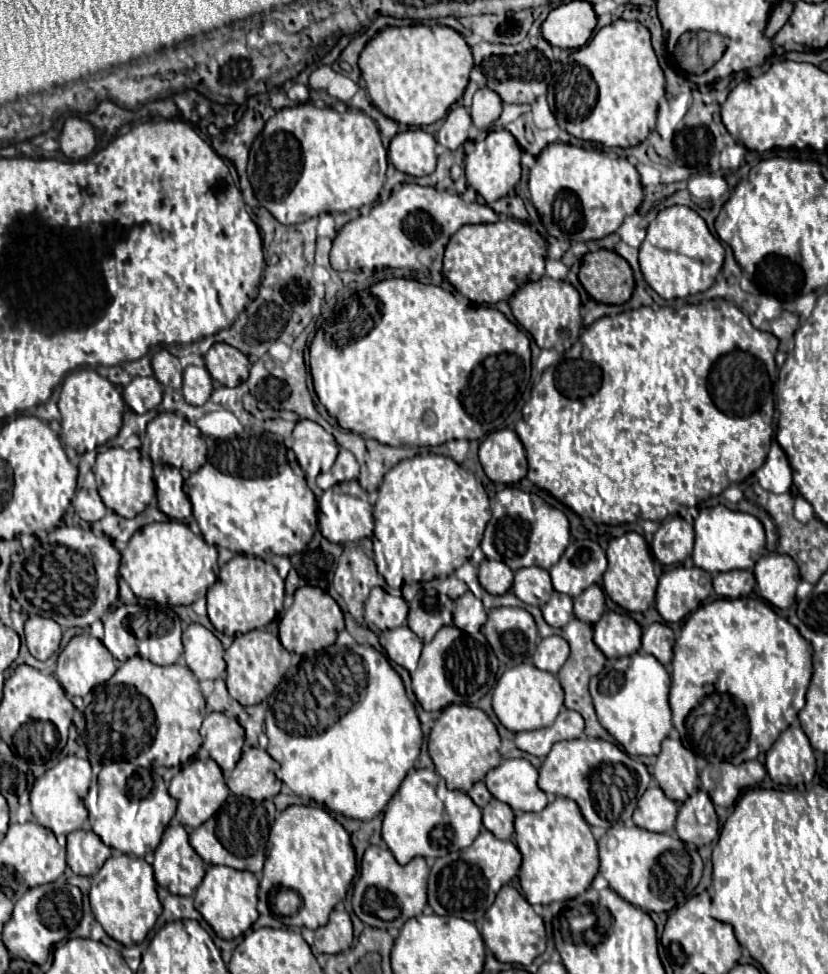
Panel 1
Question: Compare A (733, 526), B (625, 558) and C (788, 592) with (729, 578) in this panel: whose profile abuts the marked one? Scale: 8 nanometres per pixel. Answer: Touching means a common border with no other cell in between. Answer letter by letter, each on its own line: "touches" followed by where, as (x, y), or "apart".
A: touches (732, 570)
B: apart
C: touches (754, 578)

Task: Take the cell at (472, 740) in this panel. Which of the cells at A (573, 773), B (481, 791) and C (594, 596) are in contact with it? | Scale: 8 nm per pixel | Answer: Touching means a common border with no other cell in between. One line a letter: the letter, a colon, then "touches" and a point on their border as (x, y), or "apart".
A: apart
B: touches (473, 784)
C: apart

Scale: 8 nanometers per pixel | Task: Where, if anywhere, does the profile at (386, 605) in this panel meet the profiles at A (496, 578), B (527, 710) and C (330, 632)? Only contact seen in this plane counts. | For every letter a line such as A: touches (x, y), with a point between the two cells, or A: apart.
A: apart
B: apart
C: apart

